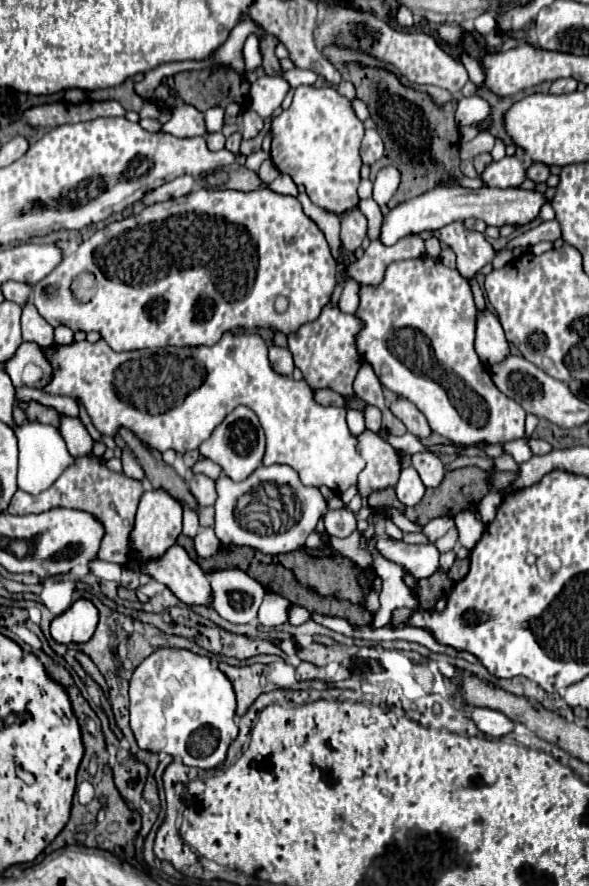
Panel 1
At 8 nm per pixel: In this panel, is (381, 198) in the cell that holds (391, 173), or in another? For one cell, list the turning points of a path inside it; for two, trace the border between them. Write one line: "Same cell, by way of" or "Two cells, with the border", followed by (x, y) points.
Same cell, by way of (382, 186)

